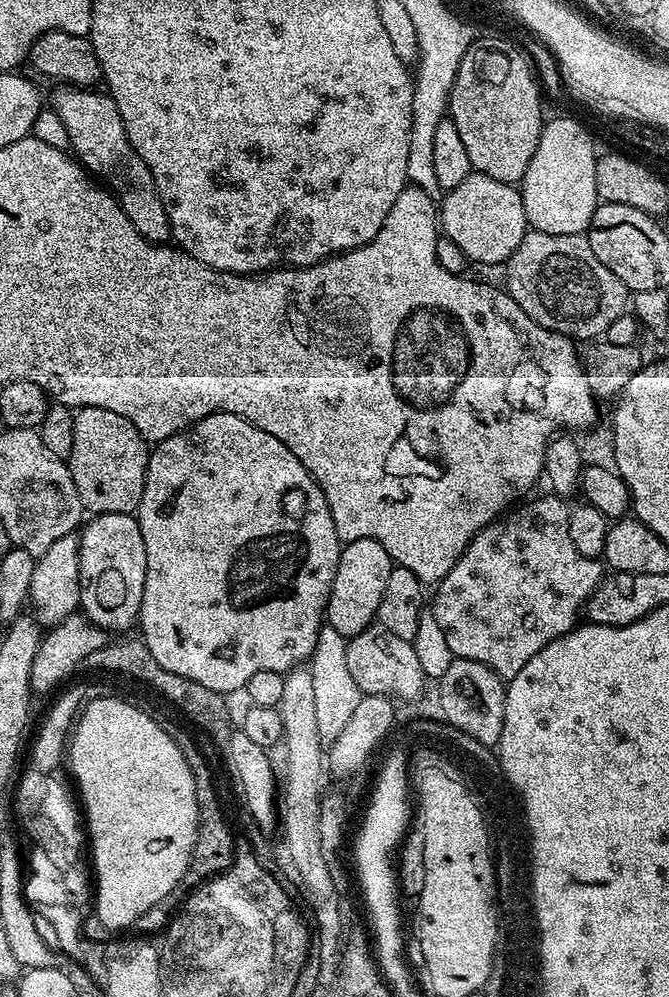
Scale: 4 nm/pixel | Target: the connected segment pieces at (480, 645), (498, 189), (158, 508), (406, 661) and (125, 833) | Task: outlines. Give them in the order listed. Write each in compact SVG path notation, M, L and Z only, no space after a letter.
M555 494L547 495L540 496L537 500L528 500L525 504L517 503L511 510L497 516L491 524L484 527L468 543L466 550L458 558L458 562L454 562L450 574L446 574L446 578L442 578L440 583L435 585L436 601L433 604L431 601L430 604L430 611L438 618L438 626L442 626L442 635L450 645L453 657L482 662L487 668L493 668L502 678L511 678L514 674L518 674L518 670L522 670L522 666L526 666L526 662L530 662L530 658L534 658L534 654L538 654L538 650L542 650L550 642L562 638L567 632L577 627L578 621L581 619L579 616L582 616L585 611L588 600L591 599L601 580L606 576L605 565L599 559L586 558L586 554L578 554L578 549L570 538L569 505L564 505L567 503Z
M479 174L468 176L466 182L447 189L438 208L438 224L443 235L458 242L469 261L476 263L477 260L480 264L503 265L530 230L519 187Z
M215 412L197 420L191 428L167 436L148 453L142 502L134 515L142 530L142 542L146 546L146 582L138 628L144 631L144 645L148 647L150 654L154 654L162 670L170 670L170 674L182 674L182 678L190 678L190 682L199 682L209 690L229 694L228 692L239 693L250 674L258 674L258 670L287 674L311 657L316 636L326 620L328 595L334 582L342 542L334 530L334 518L330 518L330 506L324 492L306 470L306 466L302 466L302 462L298 462L298 458L290 454L286 445L274 438L274 434L266 434L266 430L258 430L258 426L229 412Z
M379 626L362 630L348 640L346 666L350 669L354 682L358 682L358 690L366 696L387 696L397 701L412 700L426 685L415 643L398 638L398 634L390 634Z
M100 700L100 704L92 704L92 708L88 708L88 716L84 716L84 724L75 721L74 731L70 736L70 760L72 756L72 772L76 775L76 784L80 787L80 796L84 799L84 808L88 811L88 820L86 816L86 832L90 837L90 848L92 844L92 856L90 852L90 860L96 863L96 872L94 868L94 915L100 920L101 929L108 928L129 928L131 929L136 923L136 919L142 914L146 914L146 910L150 910L150 906L154 906L158 902L169 899L173 895L172 891L183 881L188 874L188 863L192 857L194 850L194 842L196 841L196 827L200 821L200 807L196 801L196 787L192 776L188 776L188 768L184 768L184 760L180 760L180 752L176 752L176 748L172 748L172 740L168 740L168 736L164 736L164 732L160 732L160 728L156 728L156 724L152 724L152 720L144 720L144 716L140 716L140 712L132 712L132 708L128 708L128 704L116 704L116 700Z

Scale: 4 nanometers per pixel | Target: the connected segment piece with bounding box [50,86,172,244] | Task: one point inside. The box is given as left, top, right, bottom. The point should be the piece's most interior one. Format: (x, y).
(96, 132)

